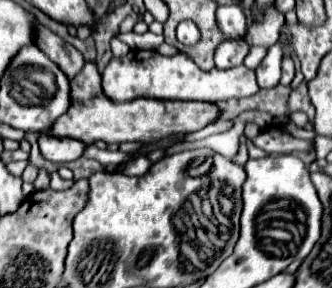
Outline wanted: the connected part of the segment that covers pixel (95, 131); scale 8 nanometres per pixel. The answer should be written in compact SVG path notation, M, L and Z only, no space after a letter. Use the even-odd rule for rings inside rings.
M86 62L82 72L70 82L72 84L72 106L58 122L54 122L52 132L54 136L66 136L66 138L78 138L80 142L92 144L96 140L102 140L106 144L122 144L122 142L158 142L162 138L168 138L172 134L188 134L202 130L204 126L212 124L220 110L212 102L180 102L180 100L152 100L152 98L136 98L124 104L116 104L102 92L100 86L100 74L96 70L96 64Z

